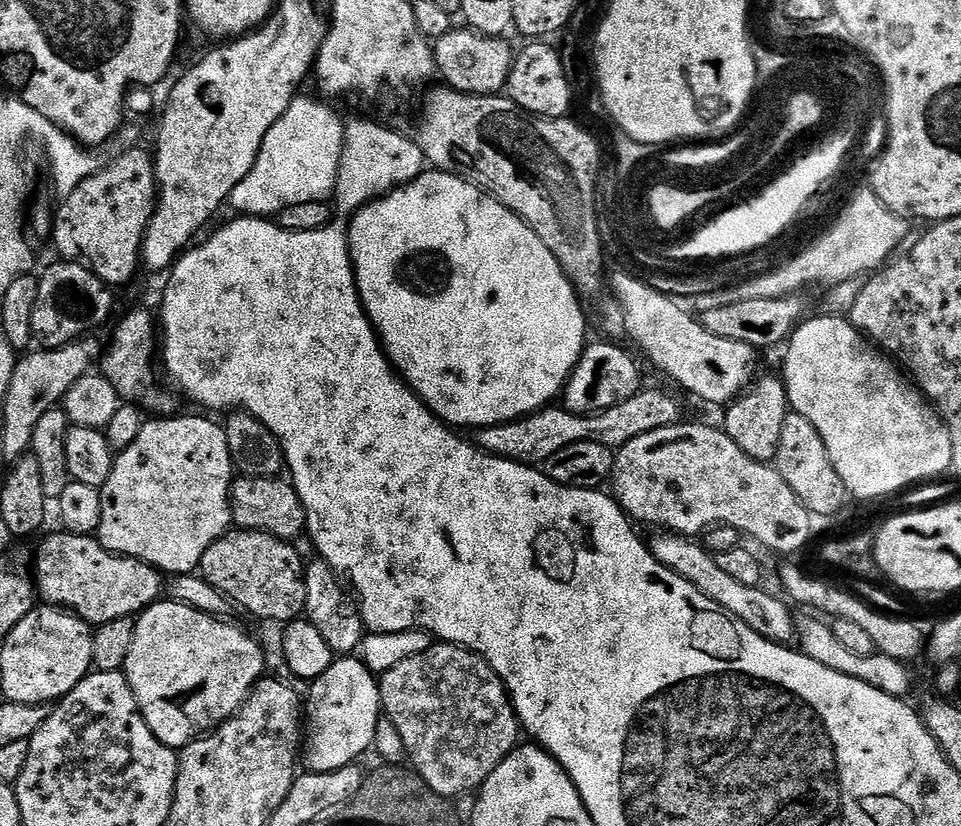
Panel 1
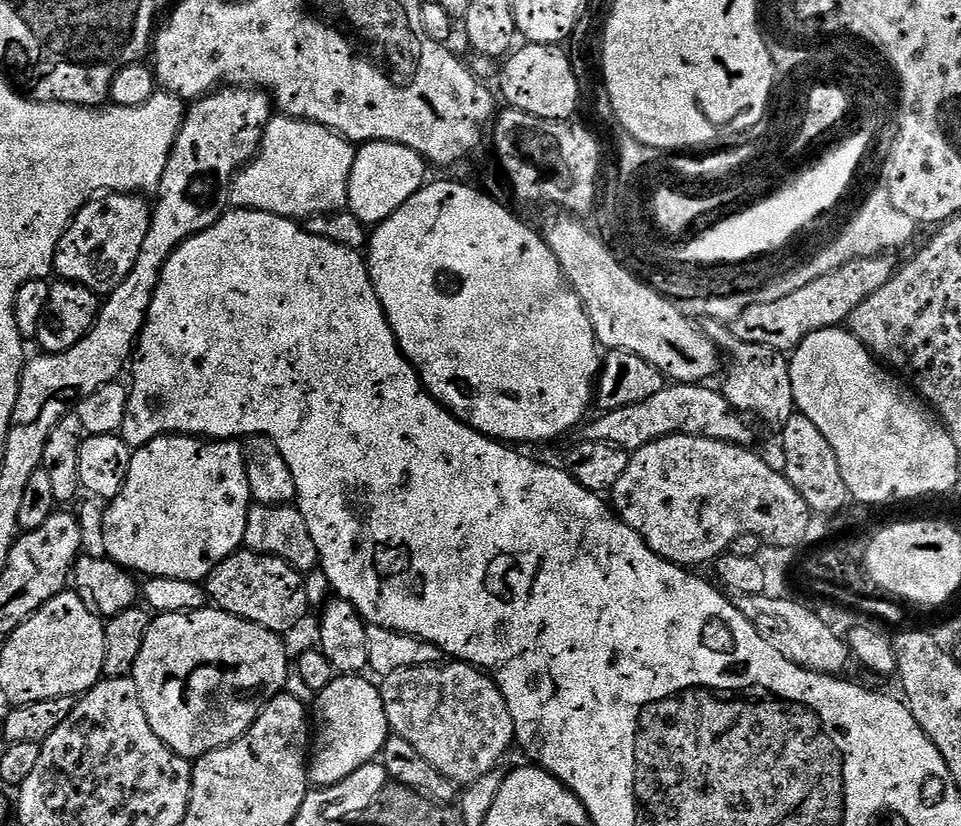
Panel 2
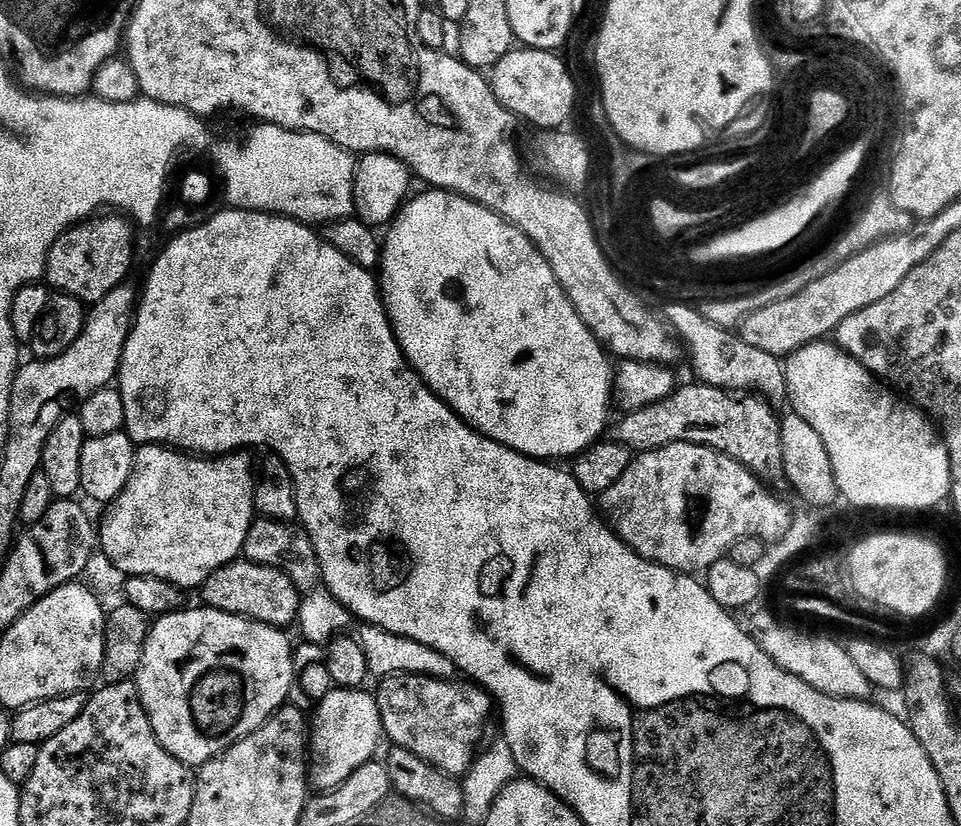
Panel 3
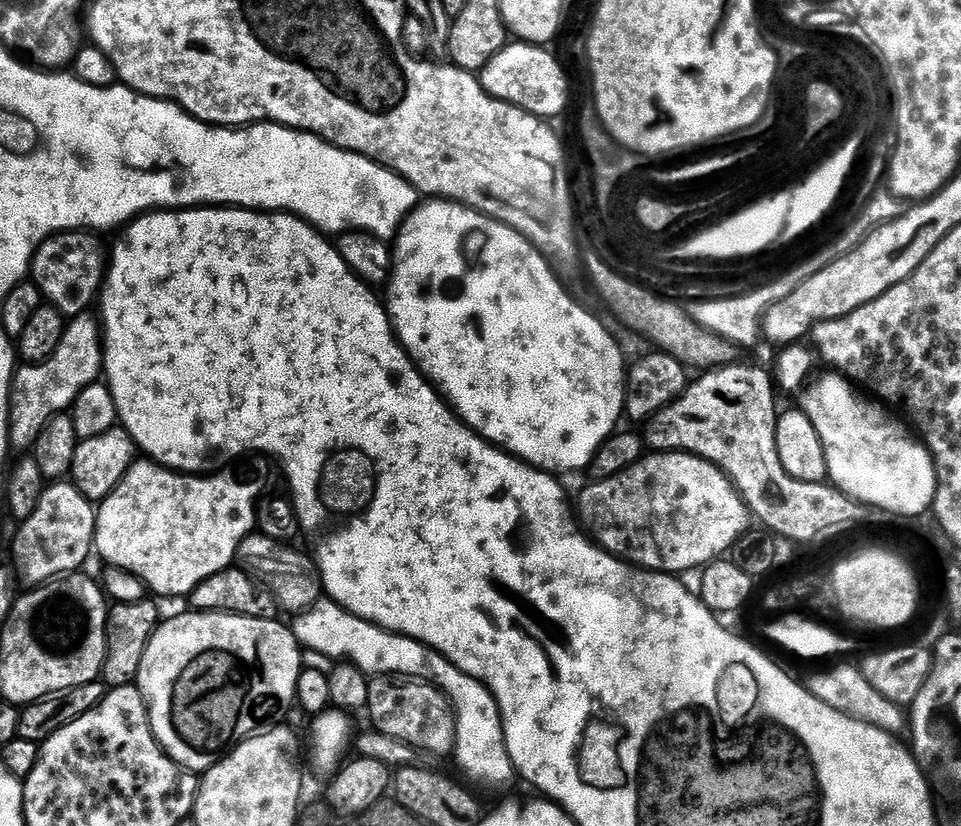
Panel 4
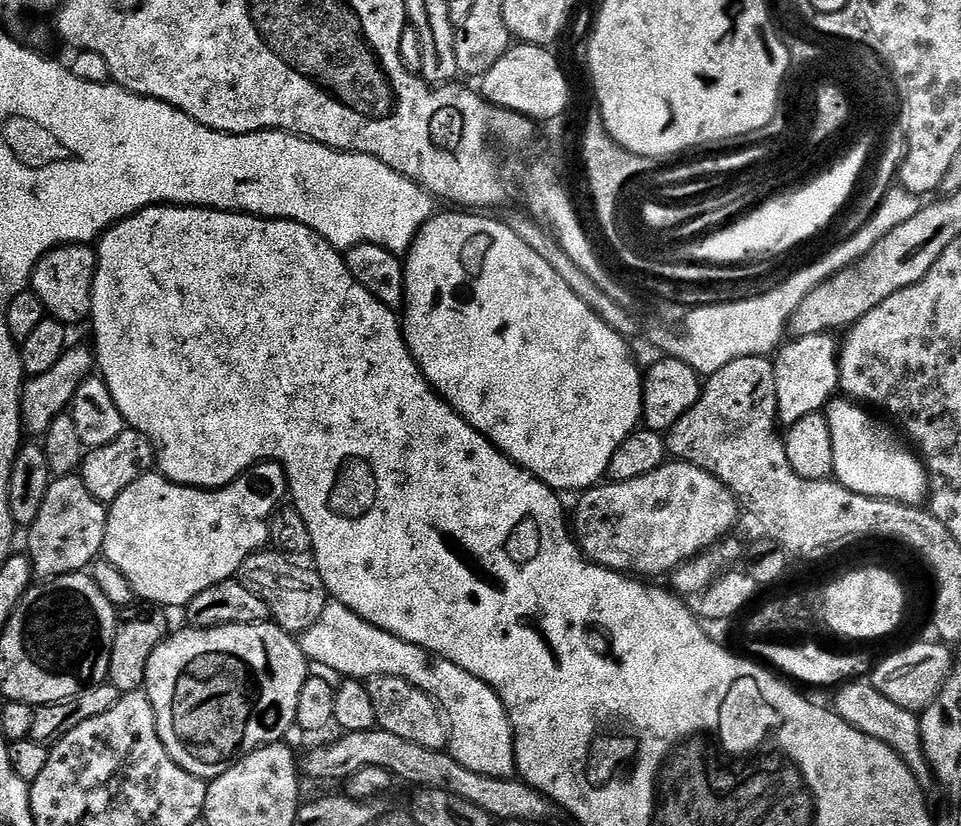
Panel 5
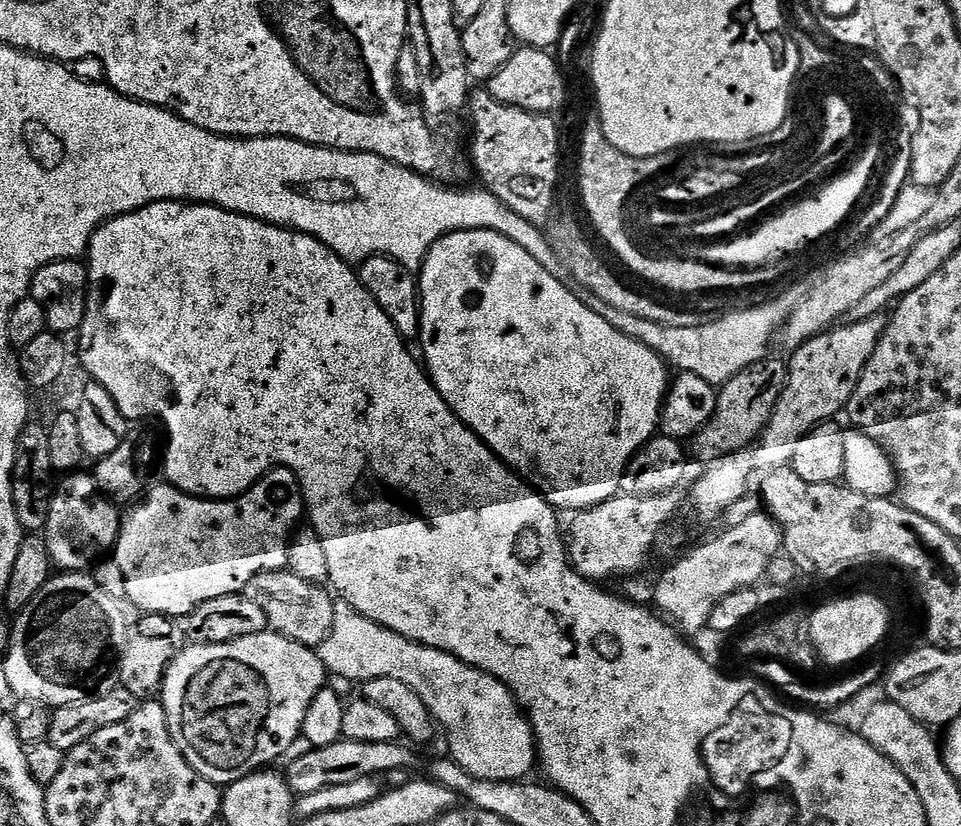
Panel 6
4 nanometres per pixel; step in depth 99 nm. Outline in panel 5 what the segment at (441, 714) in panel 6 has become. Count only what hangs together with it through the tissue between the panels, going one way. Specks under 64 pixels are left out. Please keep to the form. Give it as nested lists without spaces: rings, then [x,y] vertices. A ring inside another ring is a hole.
[[[335,602],[326,605],[322,618],[299,633],[298,639],[306,659],[337,672],[337,677],[364,682],[369,676],[393,676],[418,686],[442,709],[450,732],[452,728],[447,751],[466,770],[505,778],[516,772],[516,737],[503,702],[489,684],[454,666],[445,656],[436,656],[419,644],[398,638]]]

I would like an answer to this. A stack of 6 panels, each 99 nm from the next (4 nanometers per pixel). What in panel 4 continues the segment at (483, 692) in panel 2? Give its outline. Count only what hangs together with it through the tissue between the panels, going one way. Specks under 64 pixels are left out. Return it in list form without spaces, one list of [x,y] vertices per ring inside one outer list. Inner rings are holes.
[[[376,678],[368,686],[367,715],[372,715],[375,731],[386,734],[395,740],[401,740],[411,748],[421,753],[433,752],[436,756],[444,756],[456,747],[456,718],[454,709],[447,696],[434,684],[409,679],[407,682],[397,682],[392,678]]]

